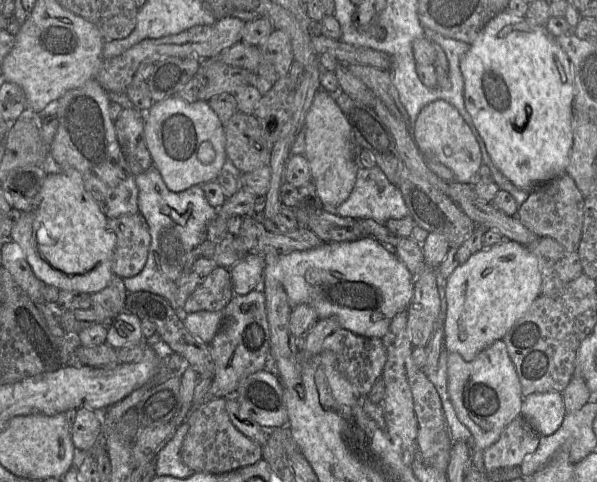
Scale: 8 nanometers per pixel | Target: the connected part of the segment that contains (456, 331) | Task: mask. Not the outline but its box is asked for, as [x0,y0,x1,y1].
[444,239,541,362]

